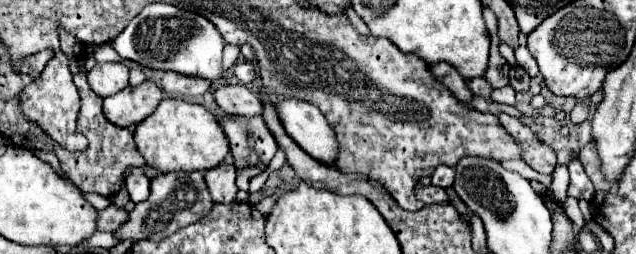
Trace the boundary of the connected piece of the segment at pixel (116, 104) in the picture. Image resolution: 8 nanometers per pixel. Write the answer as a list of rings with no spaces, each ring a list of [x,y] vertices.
[[[146,80],[136,88],[128,86],[124,88],[124,92],[106,98],[104,116],[120,128],[130,128],[152,114],[162,98],[162,90],[154,82]]]

